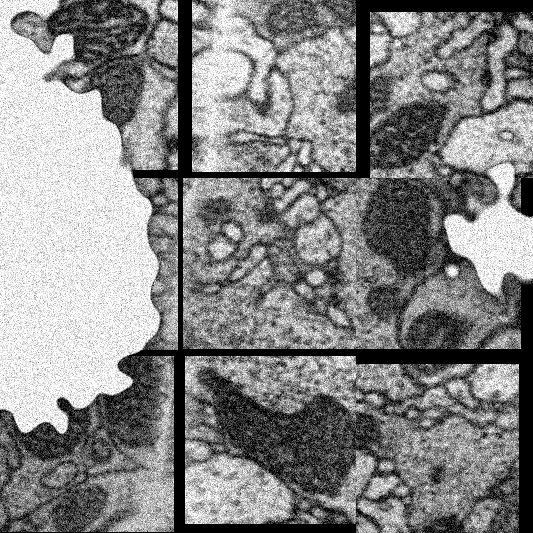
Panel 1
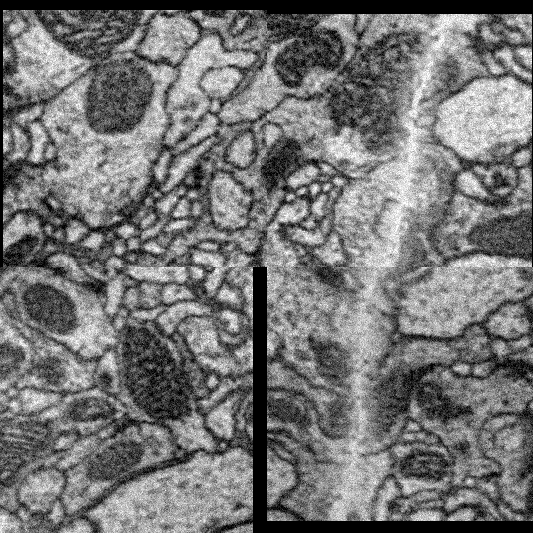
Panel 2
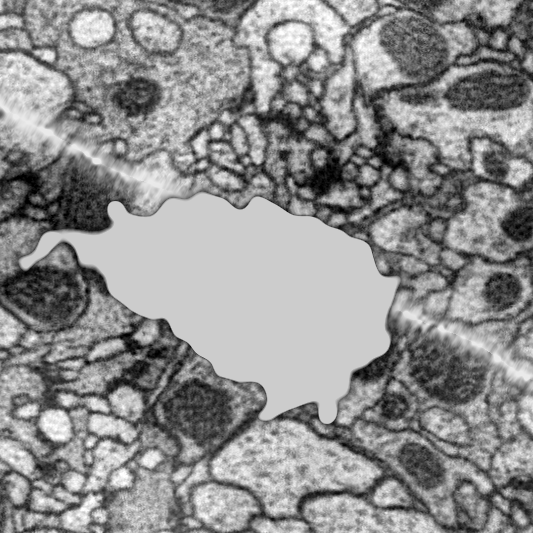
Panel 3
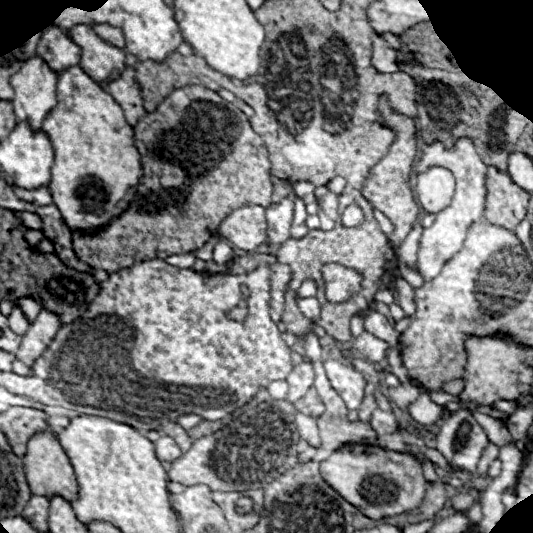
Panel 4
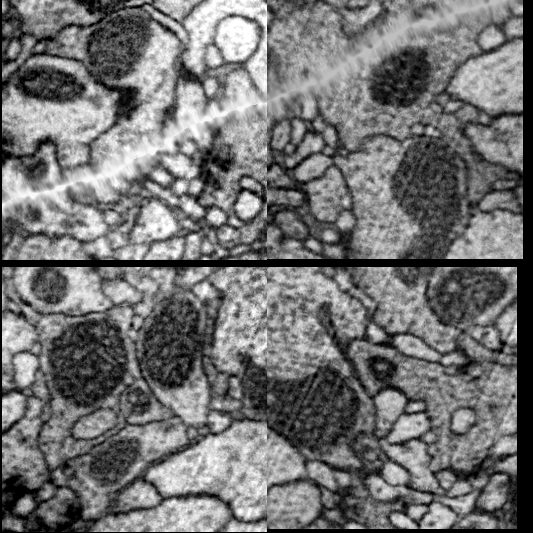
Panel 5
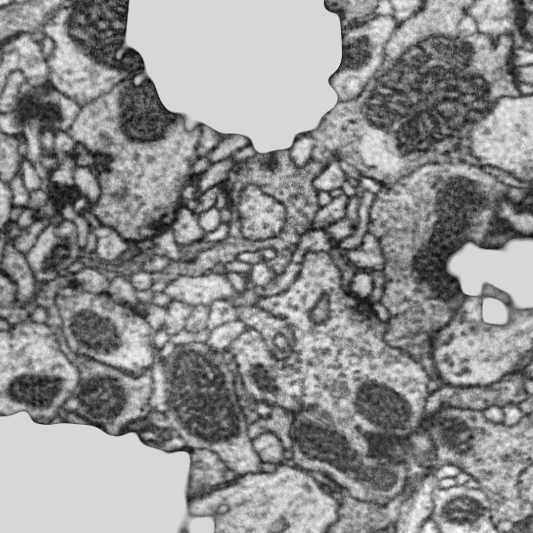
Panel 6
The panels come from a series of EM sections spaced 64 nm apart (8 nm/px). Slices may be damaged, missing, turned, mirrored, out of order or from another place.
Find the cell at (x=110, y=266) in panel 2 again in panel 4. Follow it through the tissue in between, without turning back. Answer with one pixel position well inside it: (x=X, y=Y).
(x=383, y=423)

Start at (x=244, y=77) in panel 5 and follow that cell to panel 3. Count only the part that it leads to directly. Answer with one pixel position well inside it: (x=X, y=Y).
(x=294, y=92)

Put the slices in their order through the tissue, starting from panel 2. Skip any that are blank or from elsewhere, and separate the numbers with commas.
2, 6, 4, 1, 5, 3

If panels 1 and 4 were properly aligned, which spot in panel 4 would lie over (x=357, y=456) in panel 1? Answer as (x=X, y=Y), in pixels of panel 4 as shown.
(x=59, y=313)

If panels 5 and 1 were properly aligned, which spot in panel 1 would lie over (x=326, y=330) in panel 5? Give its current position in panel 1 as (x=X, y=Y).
(x=321, y=364)

